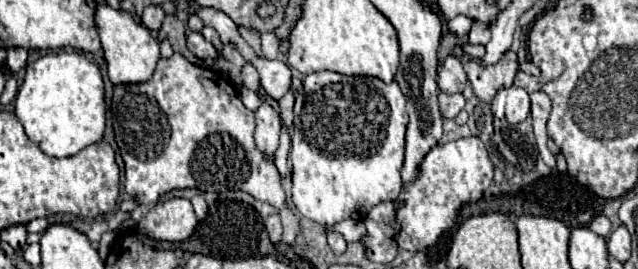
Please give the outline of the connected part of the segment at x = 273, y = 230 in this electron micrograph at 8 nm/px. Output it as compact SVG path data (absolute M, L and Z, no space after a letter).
M270 214L270 216L266 218L264 226L266 226L268 234L270 234L270 240L272 240L274 244L278 244L280 238L282 238L282 224L280 224L280 220L278 220L278 214Z

